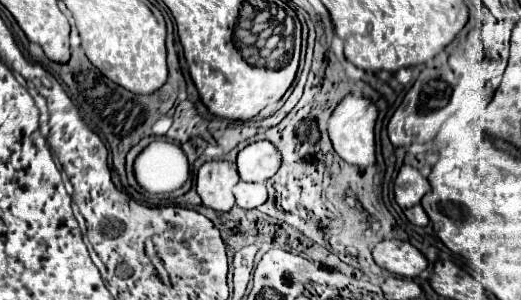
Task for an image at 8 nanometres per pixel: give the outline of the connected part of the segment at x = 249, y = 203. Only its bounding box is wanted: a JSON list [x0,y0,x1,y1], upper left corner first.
[234,181,266,209]

